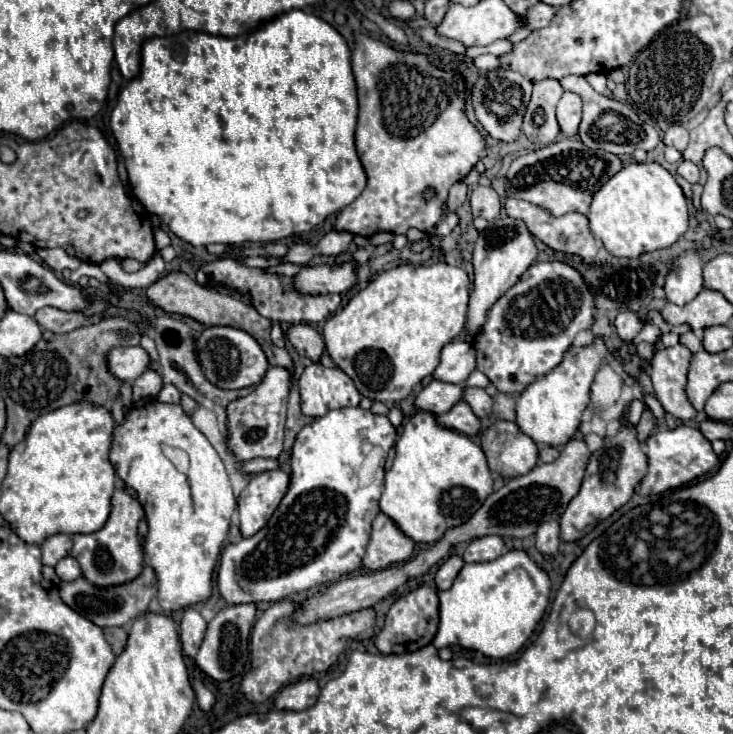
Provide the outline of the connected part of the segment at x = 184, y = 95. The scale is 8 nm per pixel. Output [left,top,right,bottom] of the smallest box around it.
[110,9,366,245]

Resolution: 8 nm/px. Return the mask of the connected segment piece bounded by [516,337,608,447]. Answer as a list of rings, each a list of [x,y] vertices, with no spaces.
[[[596,337],[592,347],[570,347],[558,367],[530,383],[520,393],[516,401],[516,425],[520,431],[526,433],[536,445],[566,445],[580,427],[582,411],[590,399],[590,383],[594,381],[594,375],[606,355],[608,351],[600,337]]]

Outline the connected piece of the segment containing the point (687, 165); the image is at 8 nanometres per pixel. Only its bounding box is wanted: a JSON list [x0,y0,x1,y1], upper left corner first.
[676,161,700,183]

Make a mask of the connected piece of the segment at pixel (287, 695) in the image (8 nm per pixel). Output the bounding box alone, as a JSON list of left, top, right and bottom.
[276,679,320,711]

